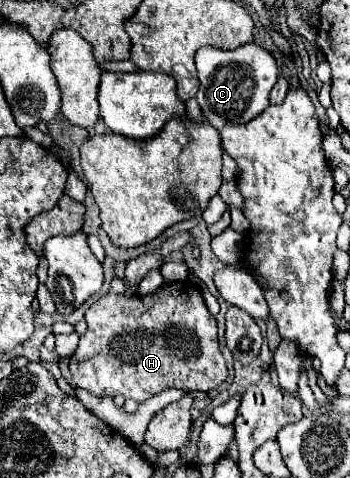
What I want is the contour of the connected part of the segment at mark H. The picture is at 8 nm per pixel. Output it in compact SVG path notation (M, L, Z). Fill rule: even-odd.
M191 281L165 283L159 291L143 297L107 293L85 311L85 321L89 329L81 337L75 353L71 355L69 371L73 375L75 385L87 389L91 395L97 397L123 395L125 399L141 403L171 387L207 393L219 387L227 377L227 367L217 339L217 321L207 311L201 289Z

